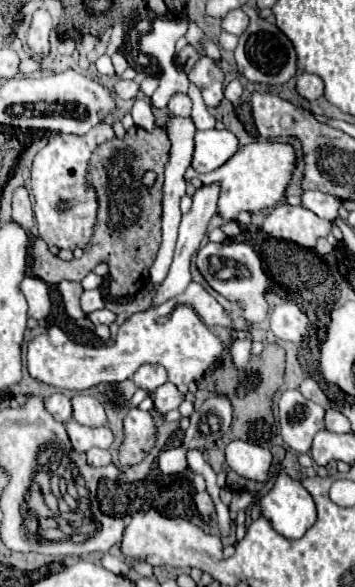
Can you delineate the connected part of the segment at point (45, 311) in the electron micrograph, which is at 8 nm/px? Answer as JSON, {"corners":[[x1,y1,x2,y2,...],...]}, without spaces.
{"corners":[[25,277,21,283,21,291,29,301,29,317,43,319,49,315,51,301,49,301,49,285,35,277]]}

